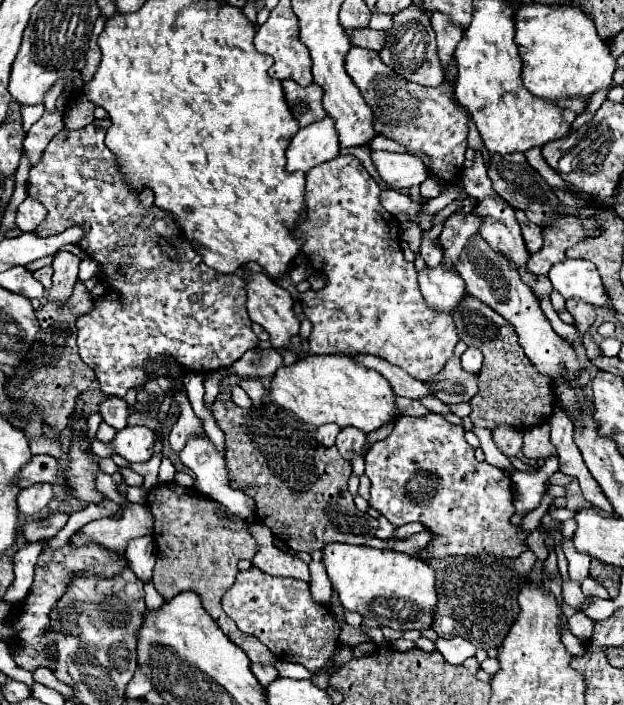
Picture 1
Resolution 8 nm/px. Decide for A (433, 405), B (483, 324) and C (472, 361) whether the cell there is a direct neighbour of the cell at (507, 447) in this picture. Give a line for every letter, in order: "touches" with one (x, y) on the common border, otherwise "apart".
A: apart
B: touches (508, 425)
C: apart

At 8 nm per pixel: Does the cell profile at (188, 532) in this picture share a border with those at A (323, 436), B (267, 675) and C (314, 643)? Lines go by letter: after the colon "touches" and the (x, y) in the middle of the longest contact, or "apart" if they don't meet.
A: apart
B: touches (262, 663)
C: touches (237, 625)

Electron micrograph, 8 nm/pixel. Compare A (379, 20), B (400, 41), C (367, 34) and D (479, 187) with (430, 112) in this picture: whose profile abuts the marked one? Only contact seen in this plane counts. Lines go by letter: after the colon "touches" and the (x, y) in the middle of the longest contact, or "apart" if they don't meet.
A: apart
B: touches (403, 76)
C: touches (365, 47)
D: touches (460, 175)

